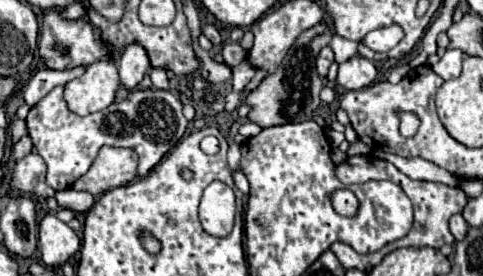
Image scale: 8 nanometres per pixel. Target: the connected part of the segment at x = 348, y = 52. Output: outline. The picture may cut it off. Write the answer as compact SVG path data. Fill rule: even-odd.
M338 34L332 36L332 40L330 40L330 48L334 50L336 62L346 62L346 60L350 60L352 56L358 54L358 50L356 50L358 44L352 42L352 40L346 40L346 38L338 36Z

